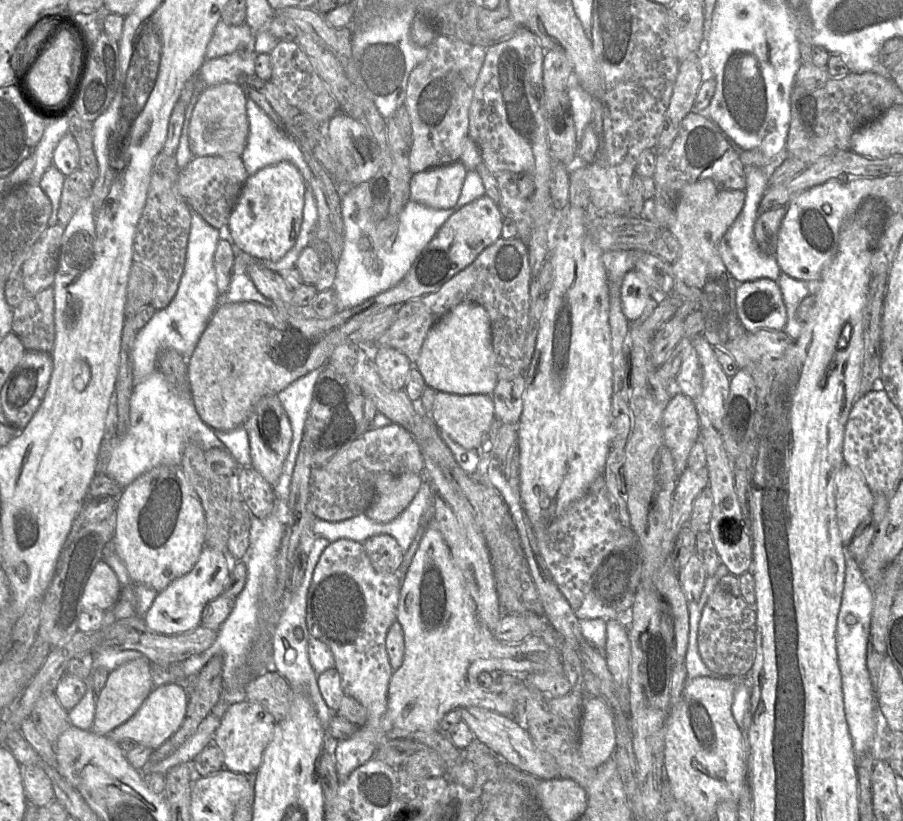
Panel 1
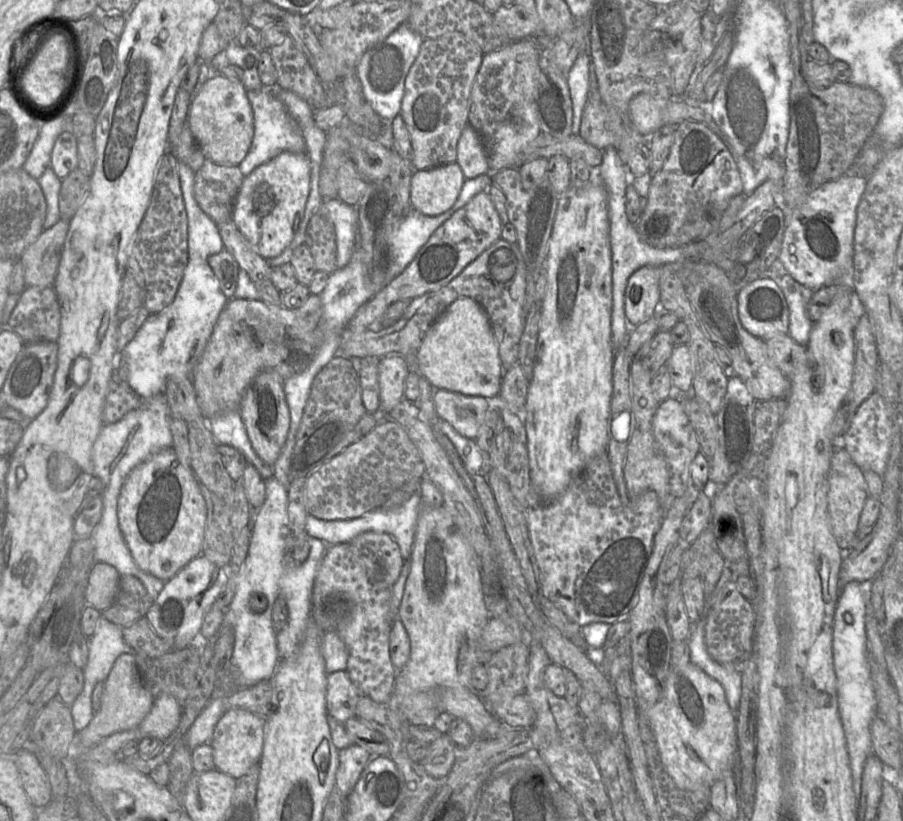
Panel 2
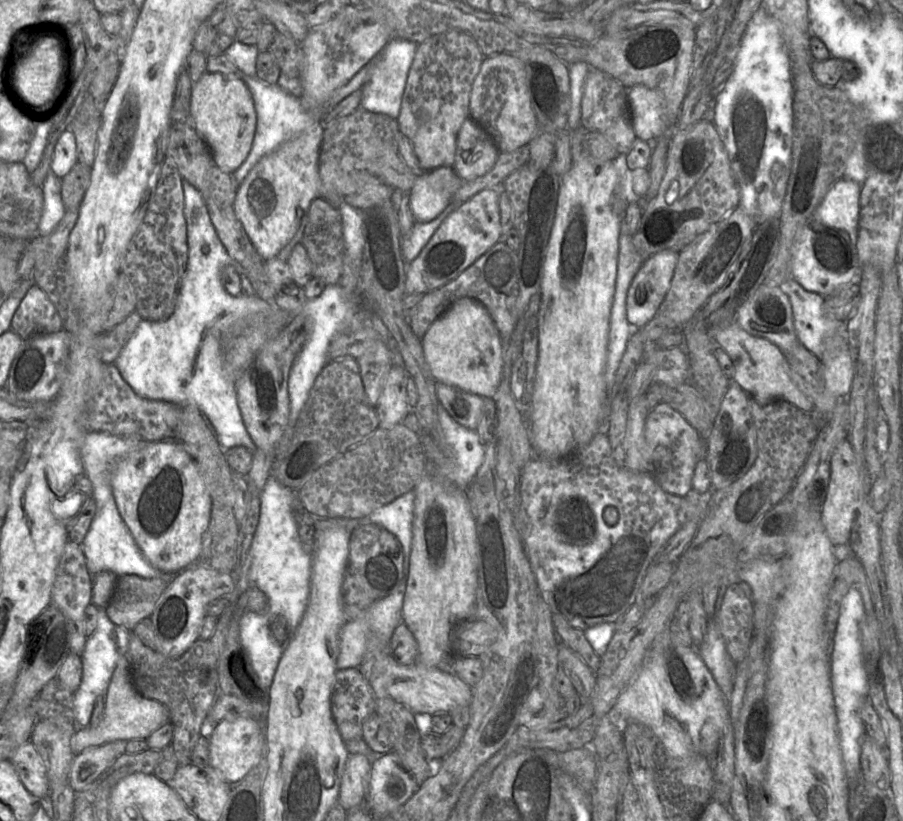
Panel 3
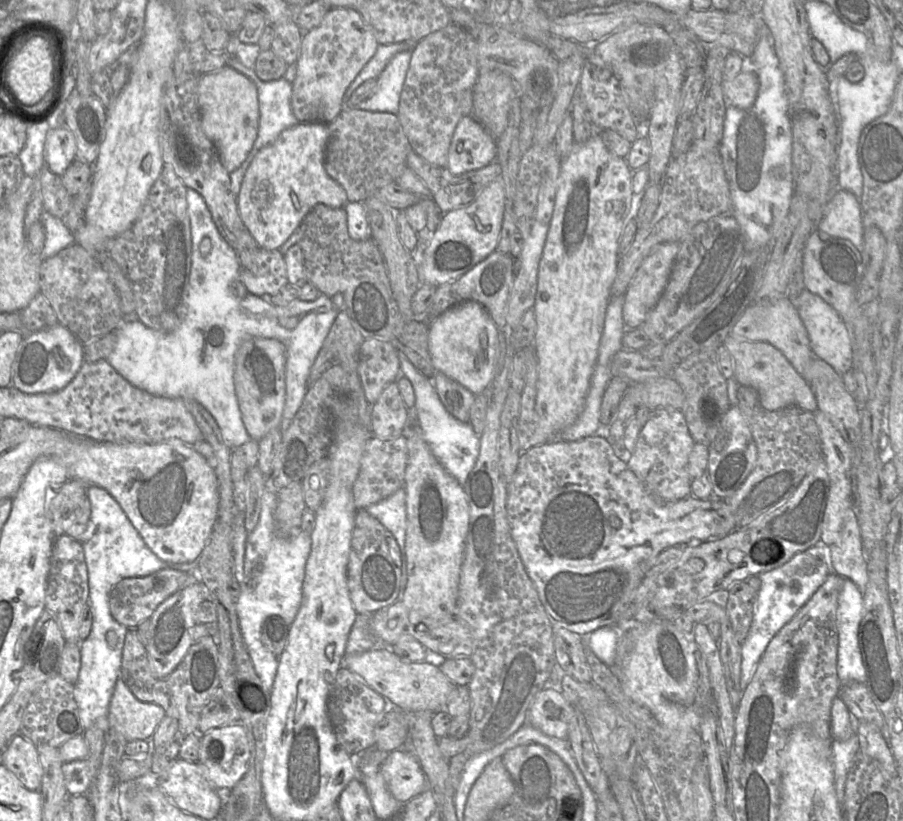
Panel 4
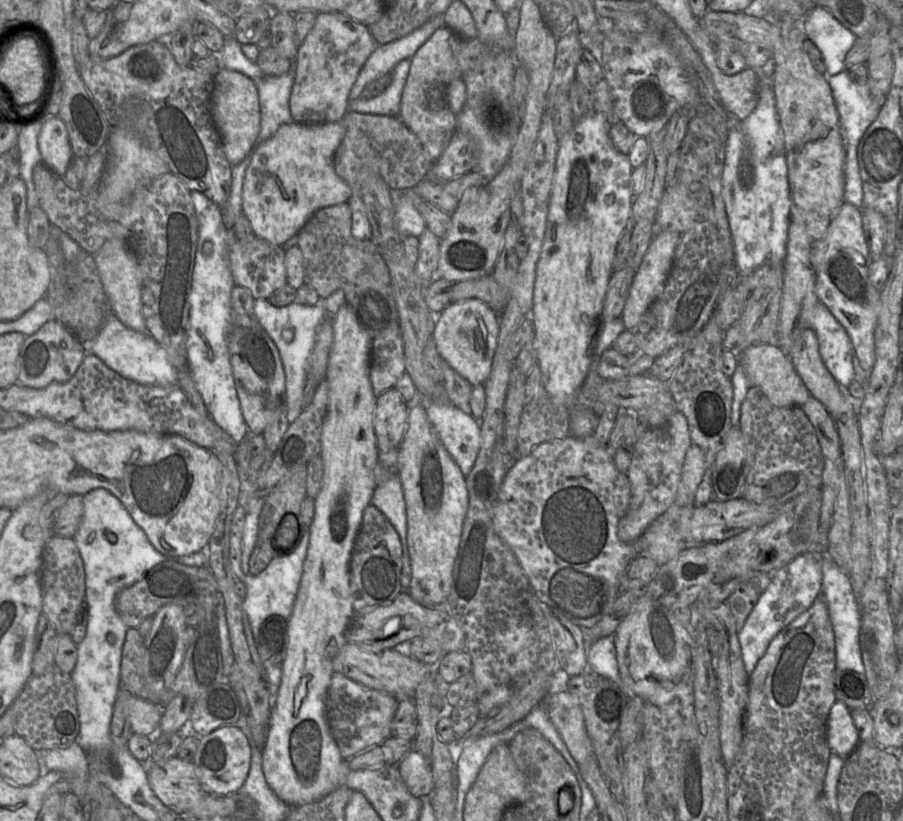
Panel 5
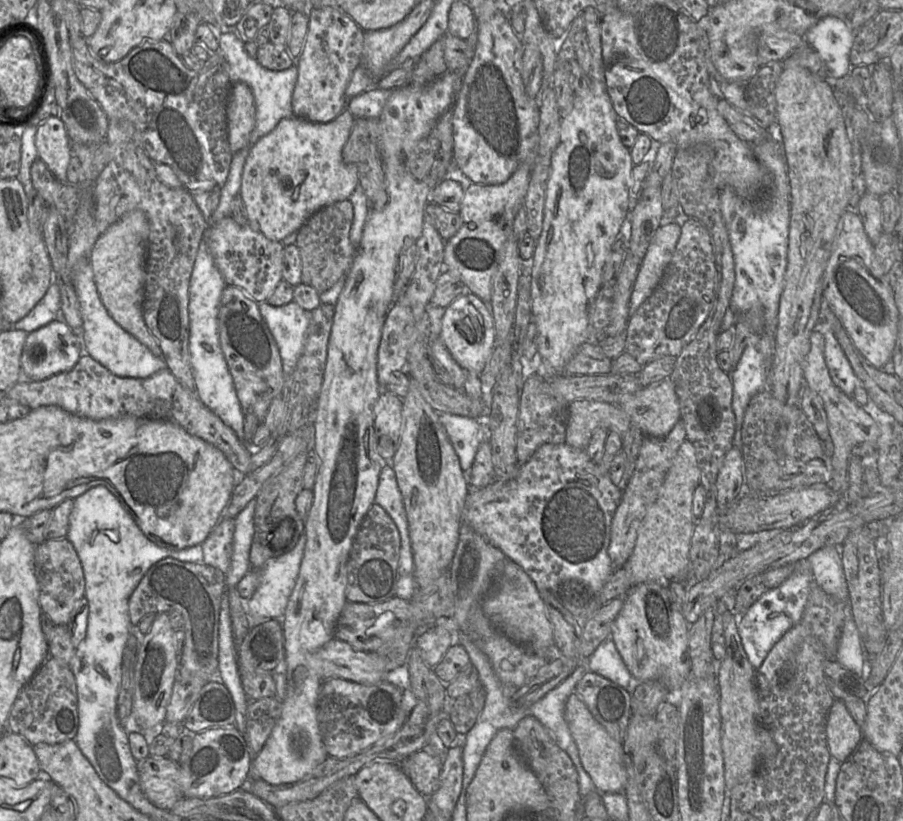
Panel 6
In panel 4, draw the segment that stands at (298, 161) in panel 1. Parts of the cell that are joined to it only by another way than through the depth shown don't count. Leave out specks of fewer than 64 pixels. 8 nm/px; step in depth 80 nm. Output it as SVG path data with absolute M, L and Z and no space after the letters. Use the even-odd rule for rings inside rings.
M230 56L227 66L245 75L255 84L259 104L259 126L255 142L247 158L240 165L240 167L238 167L236 170L230 173L231 190L236 198L237 195L239 194L244 175L257 152L264 146L268 145L269 143L277 139L282 131L299 122L294 116L291 109L292 84L289 83L286 79L284 79L284 77L273 81L263 81L257 76L256 72L253 69L245 67L234 56Z

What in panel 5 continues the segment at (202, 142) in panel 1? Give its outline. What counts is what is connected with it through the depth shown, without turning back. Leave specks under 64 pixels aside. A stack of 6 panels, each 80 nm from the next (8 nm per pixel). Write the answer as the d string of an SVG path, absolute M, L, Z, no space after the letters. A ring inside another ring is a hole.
M220 68L214 76L210 112L228 162L231 166L240 163L250 153L260 131L260 105L255 83L240 72Z

